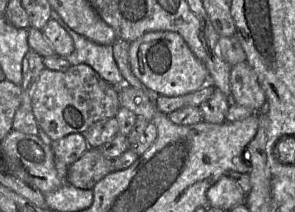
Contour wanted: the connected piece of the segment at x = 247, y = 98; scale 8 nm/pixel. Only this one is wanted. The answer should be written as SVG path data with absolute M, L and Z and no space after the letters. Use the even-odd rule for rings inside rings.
M246 62L232 67L230 73L230 98L232 103L260 112L266 106L265 92L257 75Z

